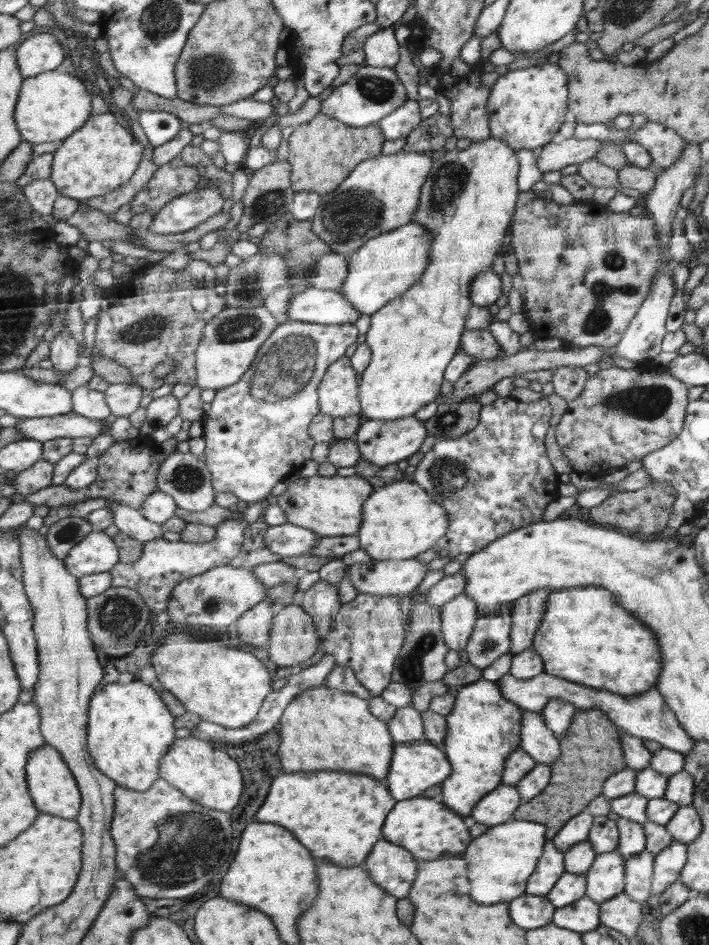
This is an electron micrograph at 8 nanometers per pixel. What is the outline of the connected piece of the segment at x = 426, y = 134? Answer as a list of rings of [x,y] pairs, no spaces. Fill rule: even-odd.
[[[438,112],[428,118],[421,119],[414,131],[406,138],[402,151],[433,153],[444,148],[446,140],[452,136],[451,115]]]

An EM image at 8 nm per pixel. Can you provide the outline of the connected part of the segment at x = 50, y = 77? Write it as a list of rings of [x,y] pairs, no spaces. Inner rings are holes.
[[[59,69],[25,79],[18,103],[17,121],[24,140],[34,144],[63,142],[81,130],[94,114],[95,94],[89,83]]]

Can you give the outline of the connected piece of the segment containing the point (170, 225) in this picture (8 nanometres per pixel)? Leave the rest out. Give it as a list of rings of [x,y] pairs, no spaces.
[[[216,184],[178,197],[154,216],[150,229],[158,234],[194,230],[224,210],[224,194]]]

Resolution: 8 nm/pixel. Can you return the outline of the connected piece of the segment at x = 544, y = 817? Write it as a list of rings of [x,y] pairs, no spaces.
[[[600,709],[578,710],[560,741],[561,754],[550,766],[548,786],[528,802],[522,802],[522,806],[514,814],[515,820],[544,823],[548,828],[548,840],[557,837],[570,818],[577,817],[588,809],[594,798],[602,795],[602,785],[606,778],[628,767],[621,742],[621,730]]]

